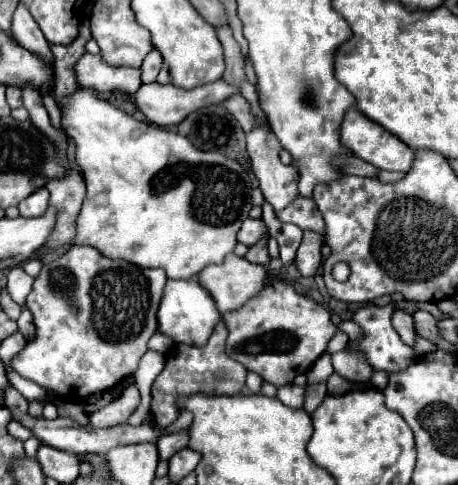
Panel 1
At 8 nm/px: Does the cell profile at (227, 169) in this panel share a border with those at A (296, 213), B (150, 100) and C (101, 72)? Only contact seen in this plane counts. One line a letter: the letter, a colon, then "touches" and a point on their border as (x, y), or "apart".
A: apart
B: touches (160, 126)
C: touches (90, 87)

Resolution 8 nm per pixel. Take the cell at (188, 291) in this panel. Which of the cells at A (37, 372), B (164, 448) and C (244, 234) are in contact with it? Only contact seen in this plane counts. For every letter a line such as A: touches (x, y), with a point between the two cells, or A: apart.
A: touches (159, 305)
B: apart
C: apart

